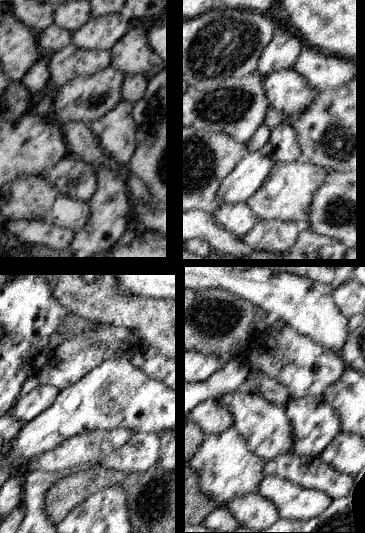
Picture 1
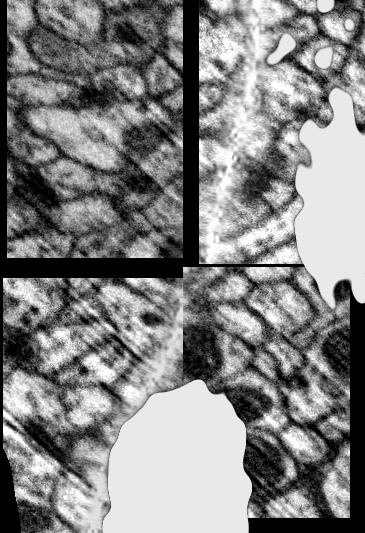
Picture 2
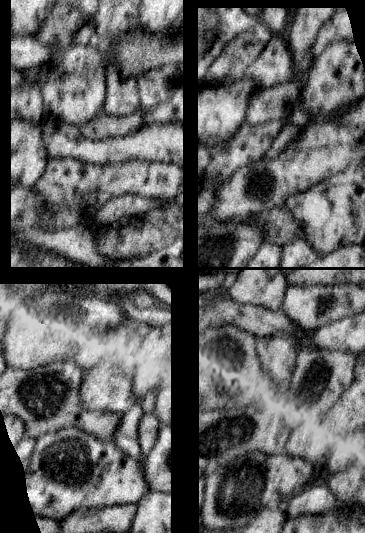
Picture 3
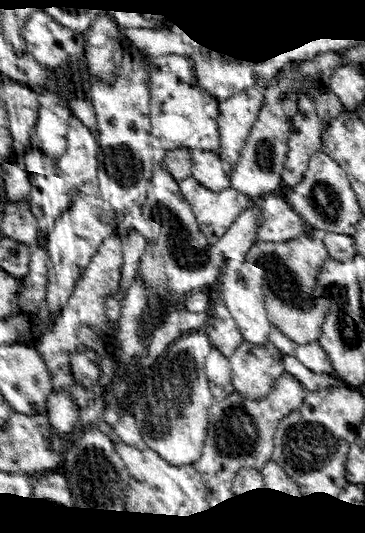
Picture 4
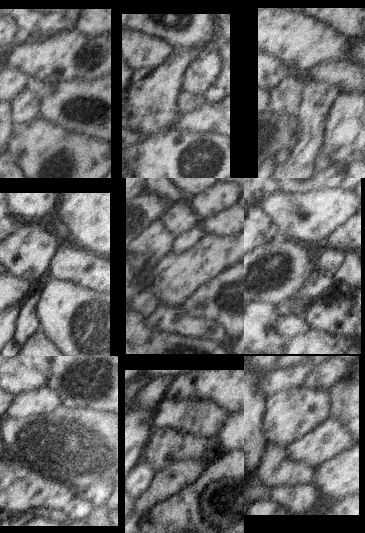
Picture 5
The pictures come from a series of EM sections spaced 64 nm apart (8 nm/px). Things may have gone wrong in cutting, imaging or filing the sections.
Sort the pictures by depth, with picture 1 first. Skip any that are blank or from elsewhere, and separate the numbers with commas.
1, 2, 3, 4, 5

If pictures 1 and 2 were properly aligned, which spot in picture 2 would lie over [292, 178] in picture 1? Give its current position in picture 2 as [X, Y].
[295, 317]

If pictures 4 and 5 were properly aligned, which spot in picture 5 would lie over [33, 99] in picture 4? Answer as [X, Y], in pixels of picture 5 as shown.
[156, 433]

